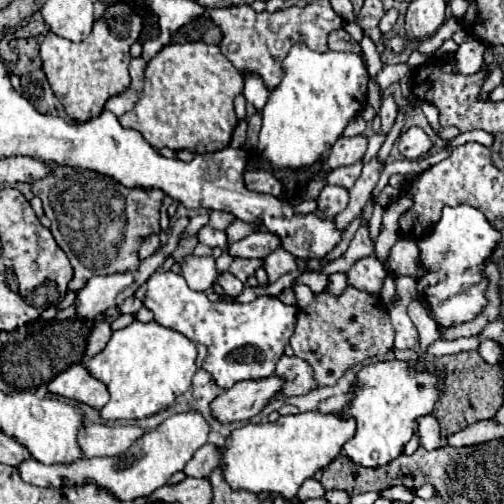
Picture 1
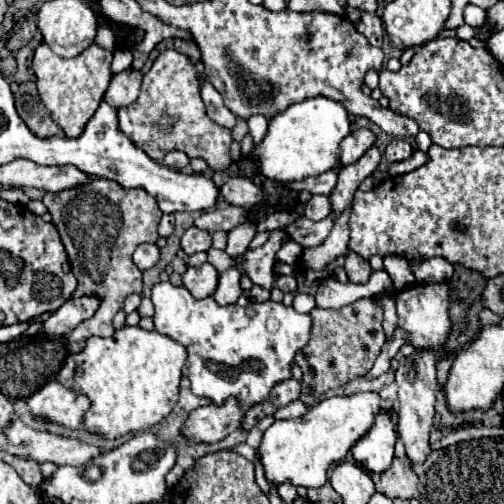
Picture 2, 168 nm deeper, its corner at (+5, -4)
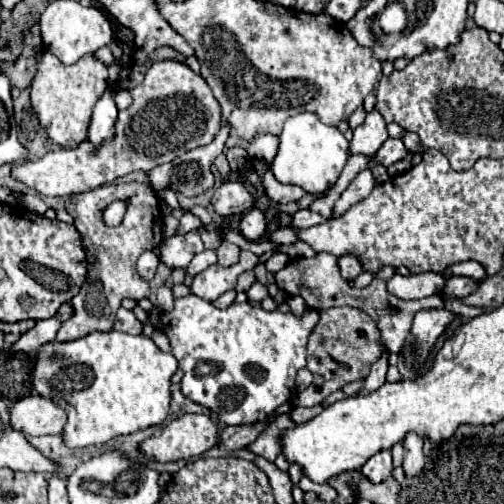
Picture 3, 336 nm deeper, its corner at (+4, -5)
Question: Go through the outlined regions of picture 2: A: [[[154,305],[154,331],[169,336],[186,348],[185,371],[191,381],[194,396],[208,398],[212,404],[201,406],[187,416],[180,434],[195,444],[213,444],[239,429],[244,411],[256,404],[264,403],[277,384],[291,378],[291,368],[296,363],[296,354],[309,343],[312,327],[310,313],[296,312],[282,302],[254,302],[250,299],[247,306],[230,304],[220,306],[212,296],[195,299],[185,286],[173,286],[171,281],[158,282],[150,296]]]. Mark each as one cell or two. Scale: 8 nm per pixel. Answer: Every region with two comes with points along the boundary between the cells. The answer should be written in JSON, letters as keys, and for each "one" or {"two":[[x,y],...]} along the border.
{"A":{"two":[[213,403],[220,405],[228,398],[234,398],[244,410]]}}

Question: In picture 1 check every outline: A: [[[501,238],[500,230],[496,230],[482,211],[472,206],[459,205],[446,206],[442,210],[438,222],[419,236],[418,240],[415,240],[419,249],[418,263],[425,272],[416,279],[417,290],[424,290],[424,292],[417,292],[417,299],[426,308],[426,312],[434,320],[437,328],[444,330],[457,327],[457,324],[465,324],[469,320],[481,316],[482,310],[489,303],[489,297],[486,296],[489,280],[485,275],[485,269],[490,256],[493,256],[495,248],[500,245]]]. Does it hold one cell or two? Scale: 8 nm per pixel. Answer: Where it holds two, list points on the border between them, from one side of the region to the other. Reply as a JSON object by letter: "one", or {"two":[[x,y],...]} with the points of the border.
{"A":"one"}

